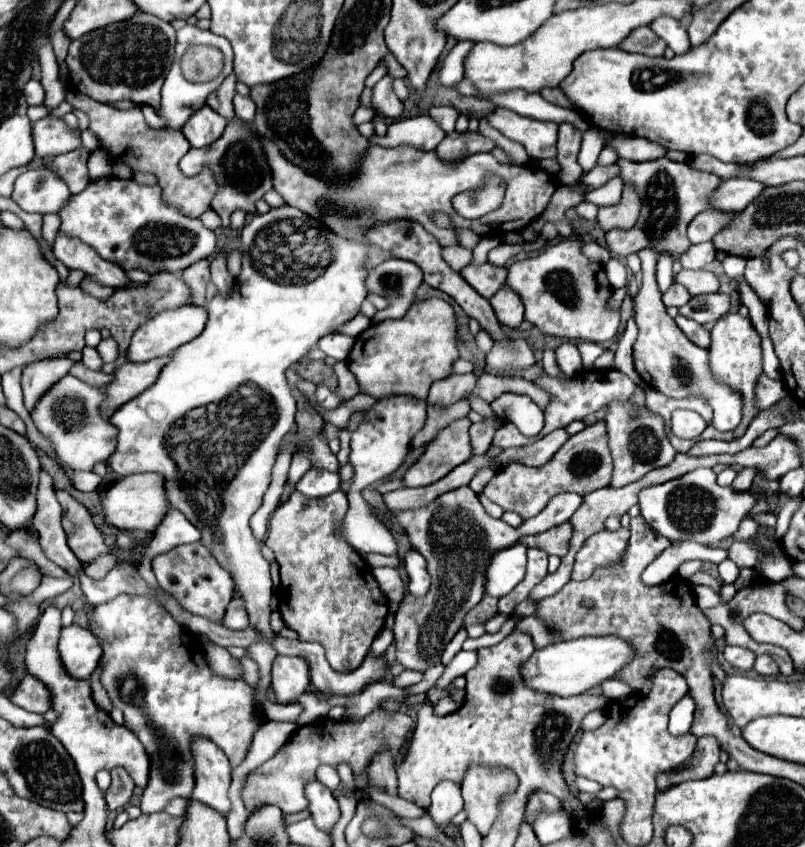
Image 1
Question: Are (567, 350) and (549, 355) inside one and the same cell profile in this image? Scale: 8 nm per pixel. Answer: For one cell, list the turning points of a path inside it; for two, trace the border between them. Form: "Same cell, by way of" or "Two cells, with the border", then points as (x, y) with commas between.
Two cells, with the border (555, 351), (555, 359), (557, 359), (557, 365), (559, 365), (559, 369), (561, 369), (561, 371), (565, 373), (567, 377)

